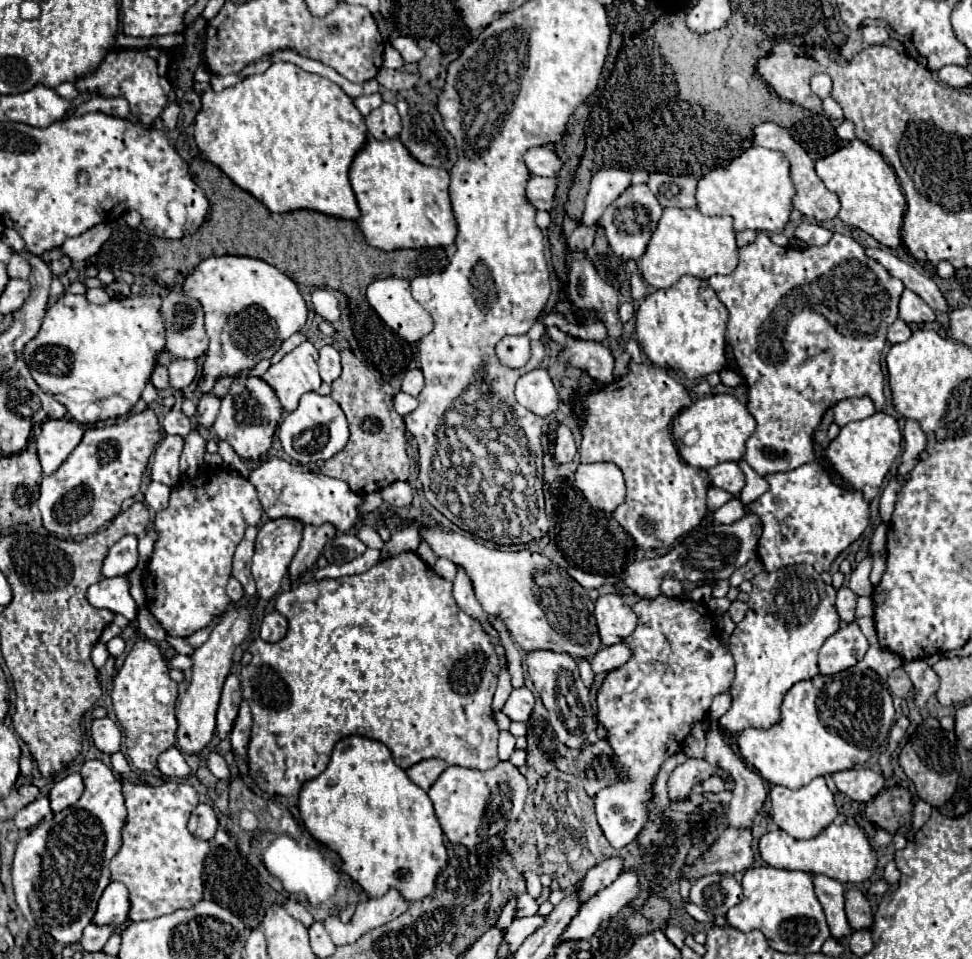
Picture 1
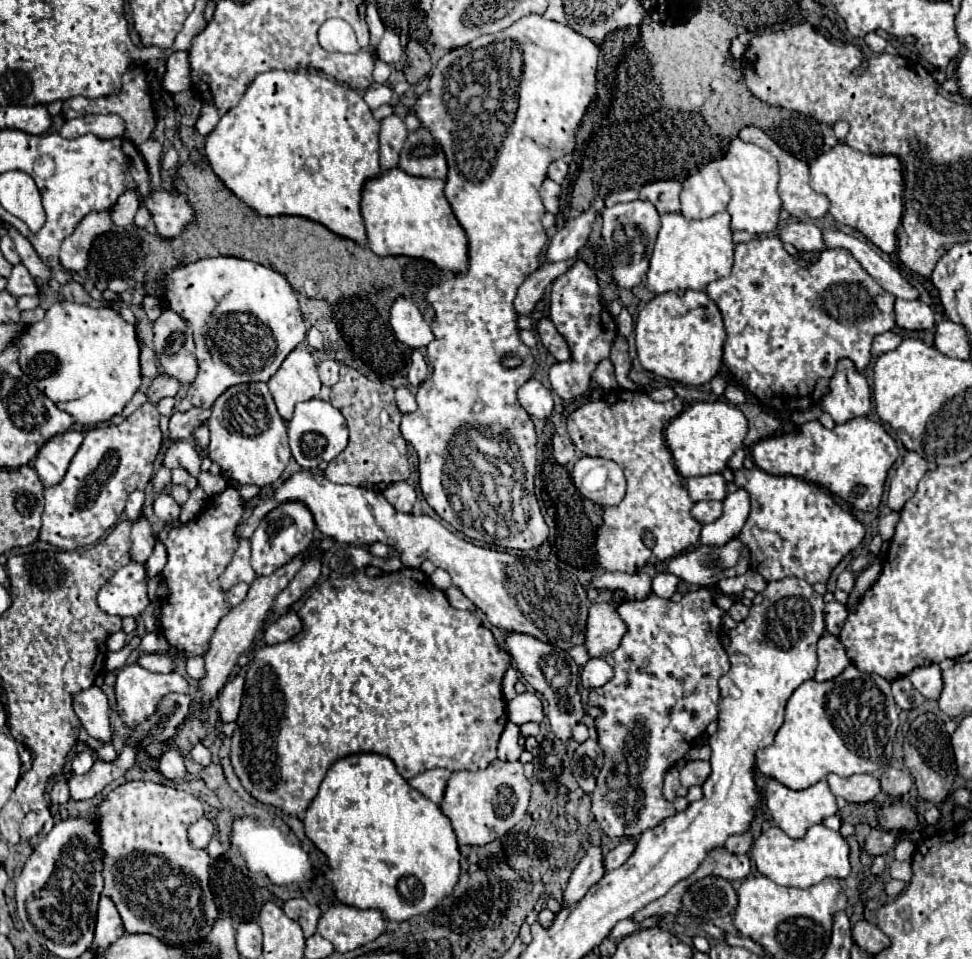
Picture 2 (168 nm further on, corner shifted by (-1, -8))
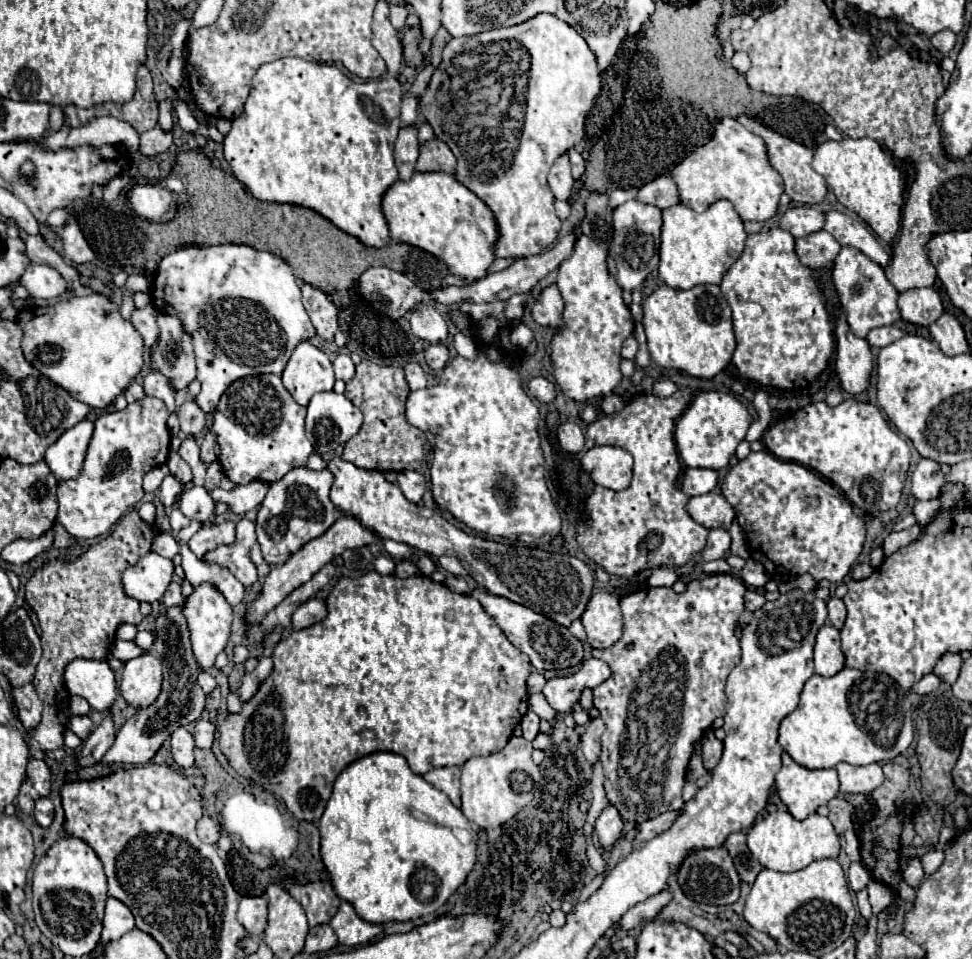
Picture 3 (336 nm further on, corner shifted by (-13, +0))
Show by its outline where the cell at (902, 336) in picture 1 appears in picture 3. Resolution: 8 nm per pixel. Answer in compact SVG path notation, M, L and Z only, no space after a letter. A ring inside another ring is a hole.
M892 325L890 327L876 327L868 333L866 341L872 347L886 347L886 345L898 341L902 335L904 335L904 331L900 331L898 327L892 327Z

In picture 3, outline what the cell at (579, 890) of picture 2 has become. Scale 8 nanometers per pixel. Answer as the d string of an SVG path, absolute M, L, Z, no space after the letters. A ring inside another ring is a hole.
M606 805L596 819L596 825L594 825L594 831L600 839L600 845L606 851L610 851L612 845L622 837L622 827L624 825L622 825L622 817L620 817L618 809L614 809L614 805Z

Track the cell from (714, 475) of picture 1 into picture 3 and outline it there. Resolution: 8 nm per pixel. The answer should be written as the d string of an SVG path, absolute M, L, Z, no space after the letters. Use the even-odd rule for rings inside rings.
M684 469L682 473L682 491L692 495L704 495L714 491L718 485L718 473L712 469Z

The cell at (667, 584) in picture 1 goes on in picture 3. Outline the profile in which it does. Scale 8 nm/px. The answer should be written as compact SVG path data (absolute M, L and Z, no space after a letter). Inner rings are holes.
M660 567L660 569L654 569L654 571L648 575L646 583L648 583L650 587L672 587L672 583L674 583L676 579L678 579L678 575L676 575L672 569Z

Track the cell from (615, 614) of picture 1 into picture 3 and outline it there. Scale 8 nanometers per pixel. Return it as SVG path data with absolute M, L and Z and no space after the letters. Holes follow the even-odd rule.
M598 591L590 597L586 613L580 617L586 629L586 643L596 649L606 649L622 635L622 611L618 597Z

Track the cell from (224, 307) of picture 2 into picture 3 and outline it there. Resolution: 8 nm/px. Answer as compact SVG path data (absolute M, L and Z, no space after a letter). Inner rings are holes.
M188 245L176 249L174 253L168 253L158 265L158 273L150 287L150 299L160 313L178 317L192 337L198 381L202 383L202 391L194 401L204 413L214 413L220 395L236 379L258 373L280 375L296 345L316 335L310 317L300 301L298 279L294 277L288 263L274 253L256 251L250 245Z

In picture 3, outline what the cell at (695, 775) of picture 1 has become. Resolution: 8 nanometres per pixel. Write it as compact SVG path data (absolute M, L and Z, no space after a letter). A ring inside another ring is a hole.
M712 729L706 731L706 735L702 737L702 761L708 771L712 771L716 767L716 763L720 761L722 749L724 749L724 745L720 739L716 739L714 731Z

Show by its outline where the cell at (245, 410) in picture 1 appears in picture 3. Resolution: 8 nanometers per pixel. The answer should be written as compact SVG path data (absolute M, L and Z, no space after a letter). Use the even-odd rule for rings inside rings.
M250 375L234 381L220 397L220 403L214 413L214 423L210 427L210 431L216 435L216 443L220 445L218 461L224 475L236 485L248 485L252 481L274 483L280 481L294 467L306 465L308 455L314 451L314 447L304 433L304 417L306 407L298 405L292 399L292 395L282 385L280 375Z

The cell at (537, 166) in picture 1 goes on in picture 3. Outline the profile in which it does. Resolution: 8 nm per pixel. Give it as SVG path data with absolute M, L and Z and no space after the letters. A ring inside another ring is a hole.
M576 149L570 151L570 163L572 163L572 177L580 181L584 175L584 157Z

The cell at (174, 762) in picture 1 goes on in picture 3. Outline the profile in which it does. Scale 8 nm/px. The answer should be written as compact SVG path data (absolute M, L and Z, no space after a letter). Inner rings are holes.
M178 727L172 735L170 735L170 743L172 743L172 755L176 759L176 763L180 767L192 767L194 765L194 739L190 735L190 731L186 727Z

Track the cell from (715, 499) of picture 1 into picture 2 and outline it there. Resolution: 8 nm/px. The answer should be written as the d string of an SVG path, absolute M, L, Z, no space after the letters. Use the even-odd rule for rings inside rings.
M698 501L692 509L692 517L700 523L712 523L722 515L722 501Z

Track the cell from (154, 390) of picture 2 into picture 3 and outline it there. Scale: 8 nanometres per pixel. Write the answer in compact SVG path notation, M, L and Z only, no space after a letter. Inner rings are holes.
M150 369L150 373L142 379L142 387L144 387L144 393L146 393L146 395L162 399L162 401L166 403L168 411L174 413L174 409L176 409L176 405L174 405L174 395L176 395L176 393L174 393L168 377L164 377L162 373Z

